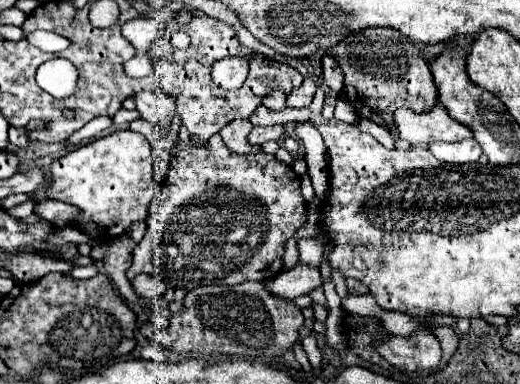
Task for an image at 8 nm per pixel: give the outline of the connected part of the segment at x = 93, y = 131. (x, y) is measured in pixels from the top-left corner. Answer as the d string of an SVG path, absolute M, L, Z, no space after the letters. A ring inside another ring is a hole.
M104 116L94 118L94 120L90 120L84 128L80 128L78 132L74 132L68 140L64 140L64 144L68 144L68 146L78 144L80 140L84 140L84 138L92 138L92 136L96 136L98 132L102 132L102 130L106 130L106 128L110 128L110 126L112 126L110 118L104 118Z

